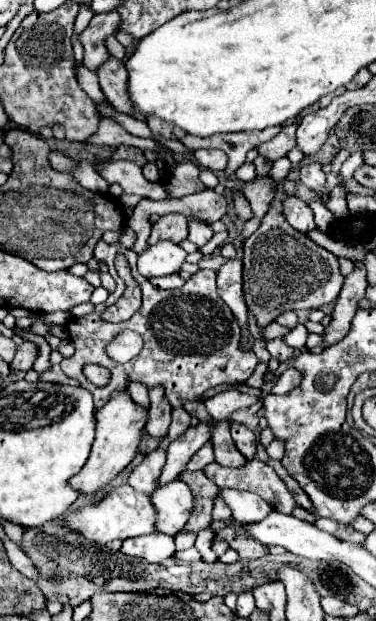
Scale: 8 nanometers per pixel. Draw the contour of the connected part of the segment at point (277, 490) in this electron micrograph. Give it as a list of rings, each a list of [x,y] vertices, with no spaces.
[[[252,459],[238,469],[224,467],[214,461],[204,467],[204,473],[218,487],[234,487],[260,495],[268,505],[272,505],[272,509],[280,513],[290,515],[296,507],[296,501],[288,491],[286,483],[278,477],[278,473],[270,465],[266,465],[260,459]]]

